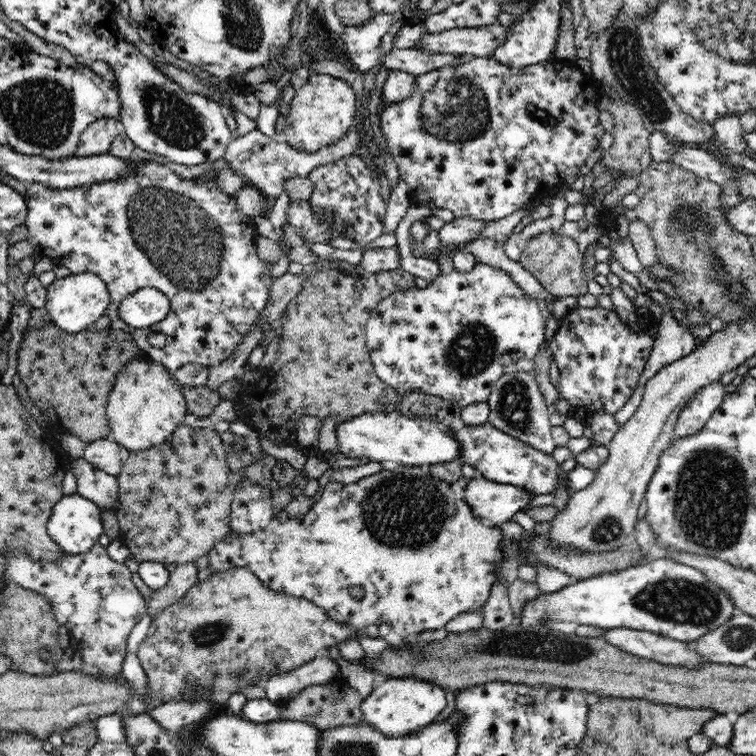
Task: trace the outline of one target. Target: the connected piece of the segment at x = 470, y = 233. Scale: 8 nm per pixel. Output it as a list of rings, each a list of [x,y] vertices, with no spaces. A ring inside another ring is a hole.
[[[470,217],[454,219],[438,230],[440,246],[449,249],[464,246],[465,243],[478,239],[486,225],[487,222],[474,221]]]

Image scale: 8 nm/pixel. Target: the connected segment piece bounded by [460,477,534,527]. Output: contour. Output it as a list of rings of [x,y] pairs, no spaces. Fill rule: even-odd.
[[[485,477],[470,480],[460,494],[476,517],[494,527],[510,520],[534,496],[514,485],[499,485]]]

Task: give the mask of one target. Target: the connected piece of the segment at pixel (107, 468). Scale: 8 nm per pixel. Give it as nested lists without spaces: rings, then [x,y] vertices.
[[[110,437],[87,443],[82,458],[94,467],[117,476],[120,474],[125,456],[124,448]]]

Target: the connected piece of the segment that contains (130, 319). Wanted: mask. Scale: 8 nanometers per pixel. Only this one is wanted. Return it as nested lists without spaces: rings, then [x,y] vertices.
[[[144,287],[120,303],[119,315],[126,324],[143,329],[164,320],[170,307],[169,298],[163,292]]]

